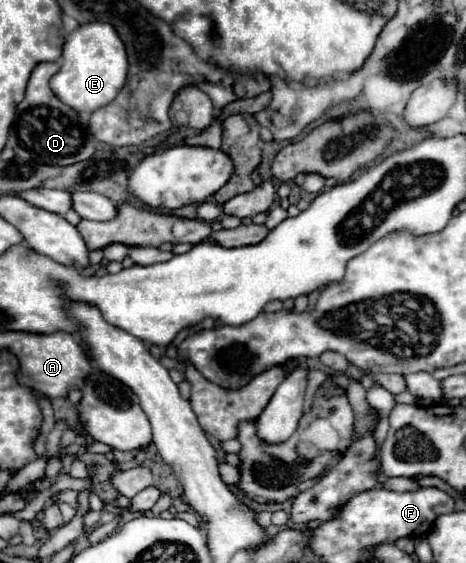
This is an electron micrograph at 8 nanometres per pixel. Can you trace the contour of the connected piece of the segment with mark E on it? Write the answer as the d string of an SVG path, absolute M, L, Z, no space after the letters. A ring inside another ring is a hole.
M90 22L70 34L62 48L62 66L50 78L52 92L74 112L92 114L110 104L126 84L128 58L116 30L106 22Z

